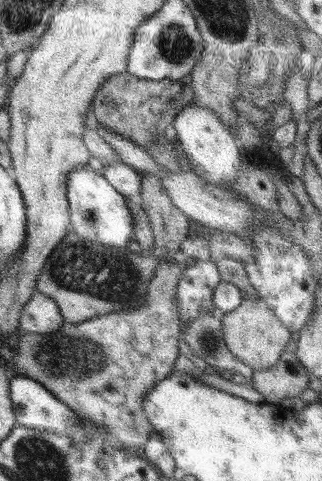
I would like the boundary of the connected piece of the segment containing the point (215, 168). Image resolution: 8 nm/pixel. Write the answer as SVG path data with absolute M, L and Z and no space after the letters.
M193 103L185 106L176 116L172 127L176 131L180 149L193 164L193 174L197 174L197 177L215 186L229 186L229 182L237 176L241 156L235 143L235 137L229 132L230 129L221 122L220 116L210 111L208 107Z

